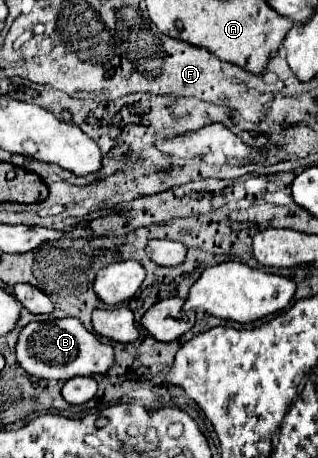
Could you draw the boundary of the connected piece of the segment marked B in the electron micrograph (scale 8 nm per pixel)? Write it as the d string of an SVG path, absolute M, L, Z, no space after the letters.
M79 318L31 322L23 328L17 342L17 360L21 368L45 380L69 380L73 376L93 376L105 374L115 364L115 350L103 344L95 334L91 334Z

